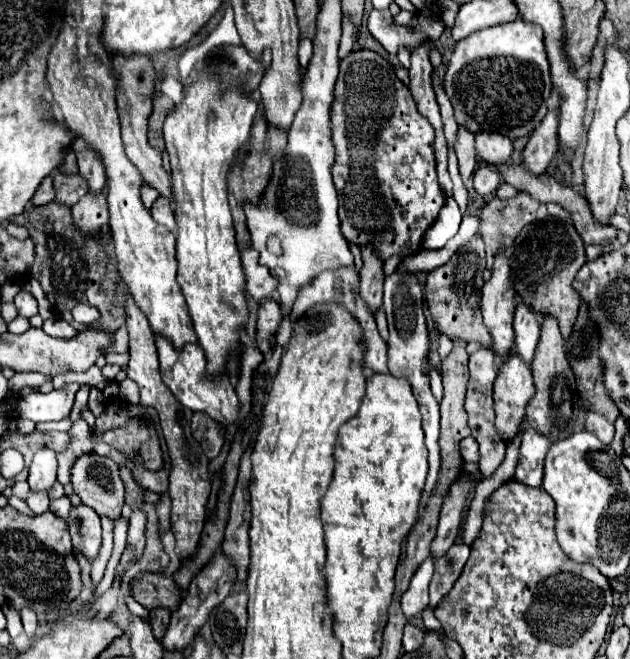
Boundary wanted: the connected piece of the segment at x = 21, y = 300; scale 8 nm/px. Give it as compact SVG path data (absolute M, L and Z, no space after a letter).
M21 290L21 292L15 296L15 308L17 308L19 316L31 318L31 316L37 314L37 300L35 300L29 292Z

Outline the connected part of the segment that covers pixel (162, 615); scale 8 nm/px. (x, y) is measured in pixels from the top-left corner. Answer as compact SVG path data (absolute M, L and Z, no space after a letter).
M153 608L153 610L151 610L149 622L151 622L151 626L153 626L153 634L155 634L157 640L163 638L163 632L165 632L165 628L167 628L169 616L171 616L171 612L169 612L167 608Z

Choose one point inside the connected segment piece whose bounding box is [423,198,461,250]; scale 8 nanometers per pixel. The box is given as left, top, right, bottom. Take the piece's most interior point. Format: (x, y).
(447, 223)

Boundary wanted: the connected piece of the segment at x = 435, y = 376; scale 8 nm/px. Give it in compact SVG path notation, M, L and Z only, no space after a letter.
M427 364L429 366L429 378L431 378L431 392L433 396L436 398L438 402L440 402L443 398L443 386L441 386L441 376L439 376L439 372L431 366L431 364Z

